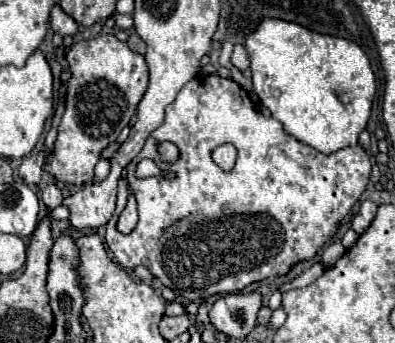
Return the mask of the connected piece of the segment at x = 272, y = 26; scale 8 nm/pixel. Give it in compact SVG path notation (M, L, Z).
M262 17L258 29L246 35L244 47L250 57L254 91L262 105L270 109L272 117L284 125L286 133L320 153L334 153L358 143L358 135L368 123L376 95L376 79L362 47L342 37L314 33L302 25L294 25L294 21L278 21L276 17Z

